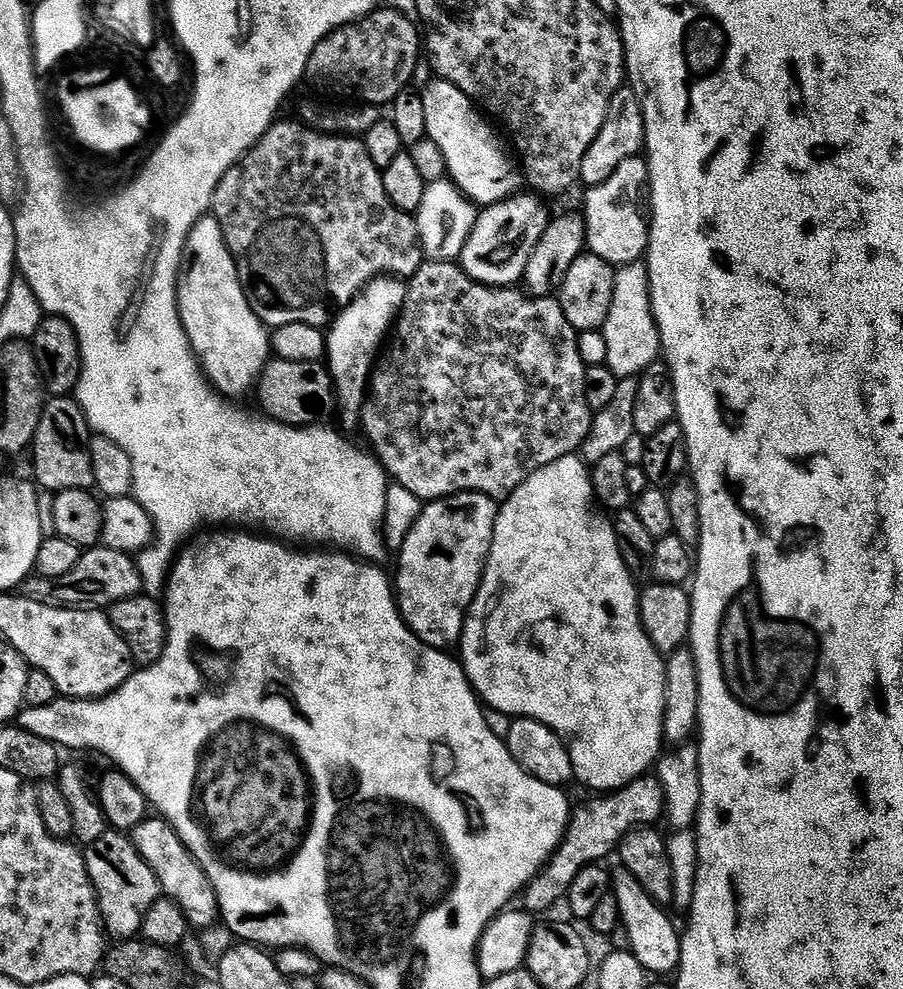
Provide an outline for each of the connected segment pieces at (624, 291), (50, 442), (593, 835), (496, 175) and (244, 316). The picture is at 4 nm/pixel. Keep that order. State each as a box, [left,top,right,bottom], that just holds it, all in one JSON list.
[[602,263,662,379],[32,397,91,492],[522,774,665,913],[422,78,521,206],[177,214,270,388]]

